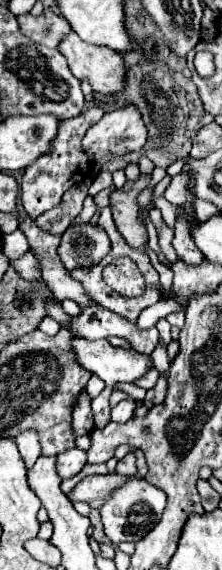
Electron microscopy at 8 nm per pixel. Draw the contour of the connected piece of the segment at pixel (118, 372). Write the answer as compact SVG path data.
M71 338L71 352L73 352L75 360L79 362L79 366L93 372L93 374L97 374L107 384L109 390L111 390L111 386L115 382L133 382L133 380L141 378L149 370L145 354L137 354L135 350L115 348L107 340L91 342L91 340L85 340L85 338Z

